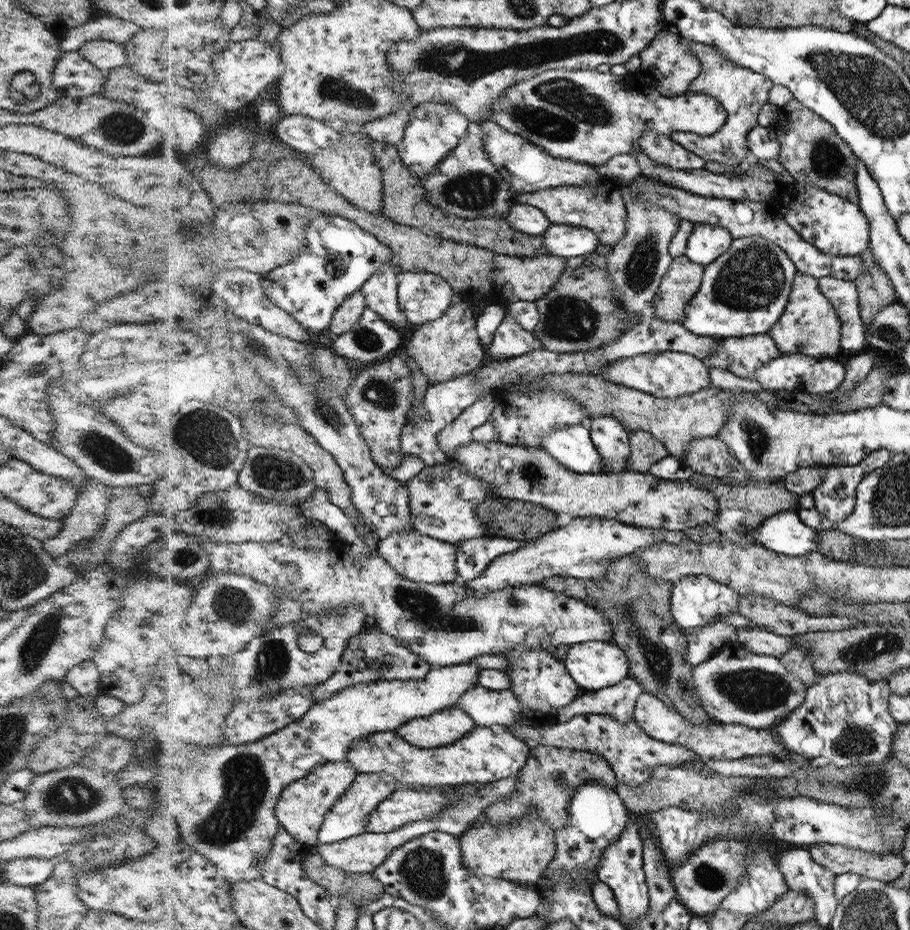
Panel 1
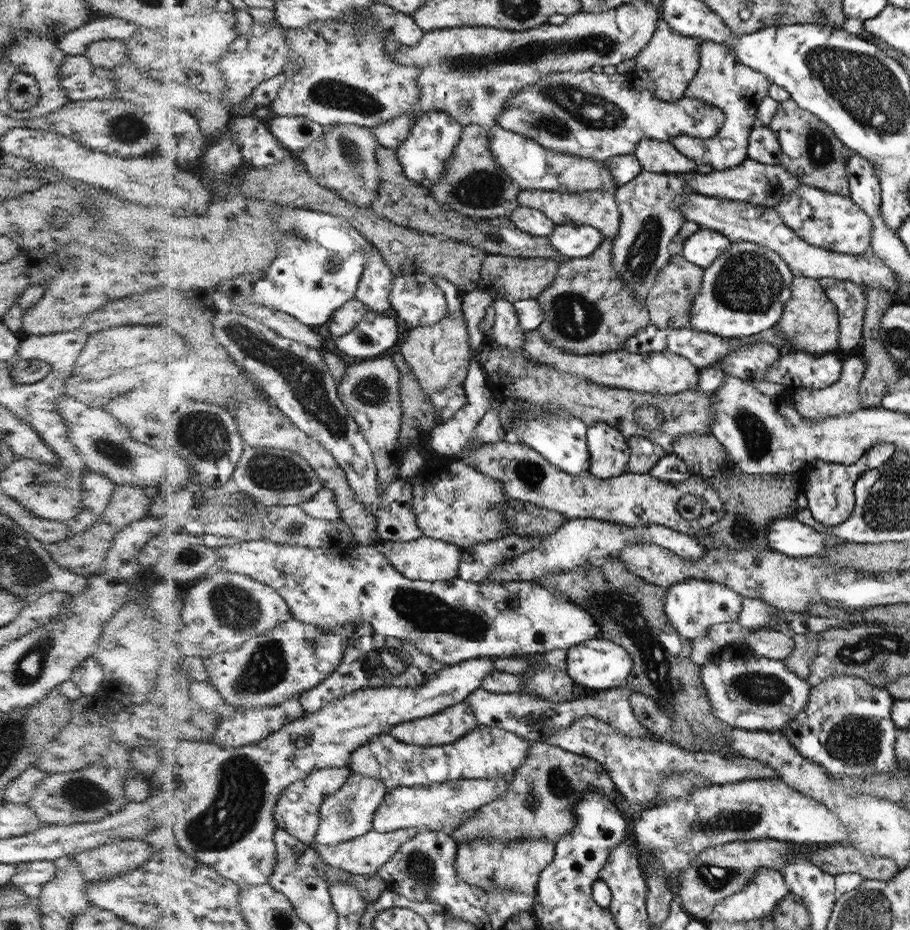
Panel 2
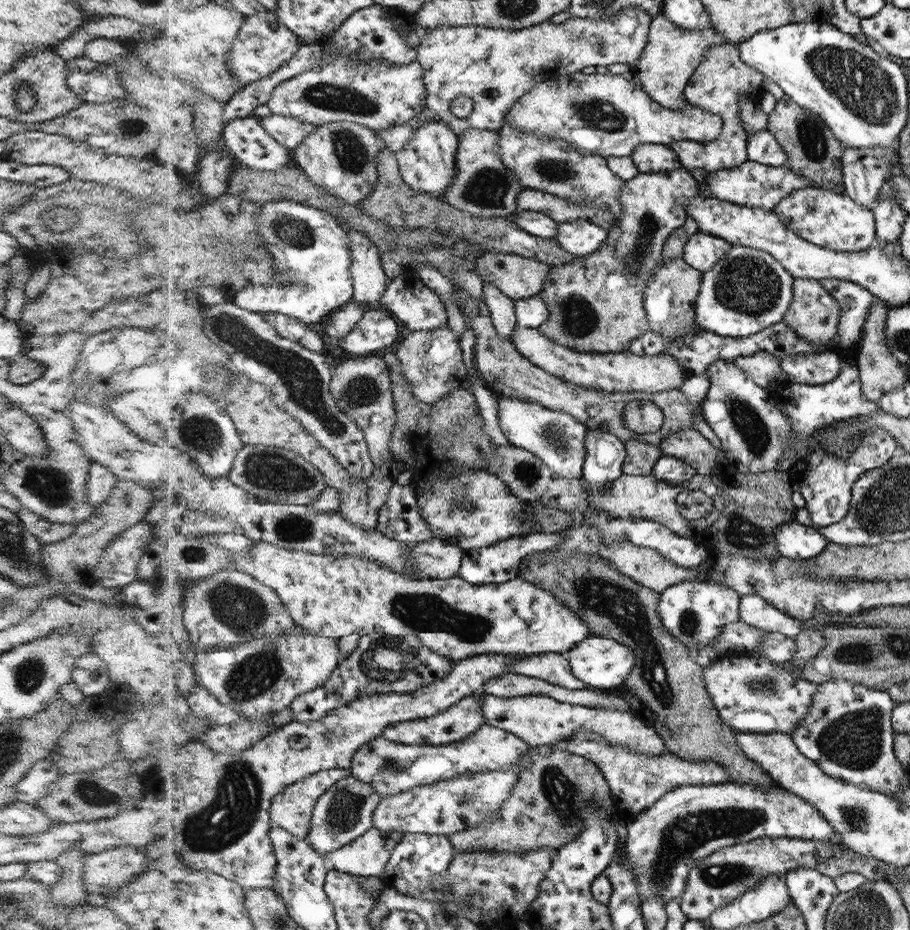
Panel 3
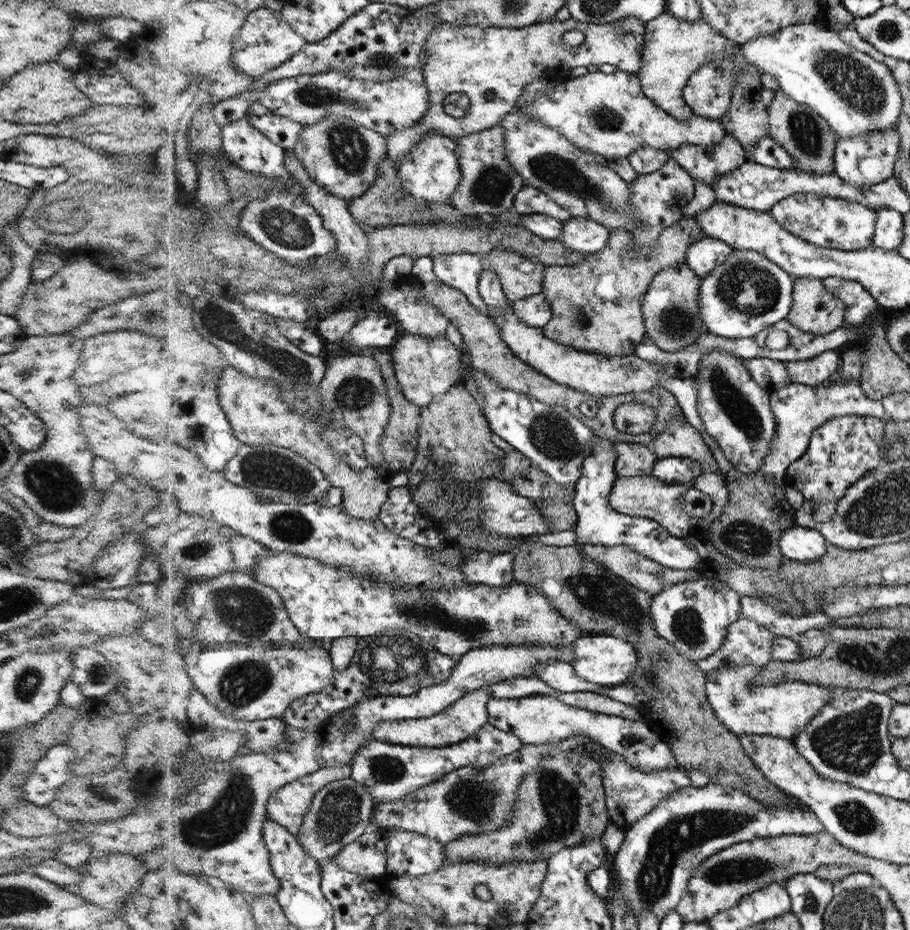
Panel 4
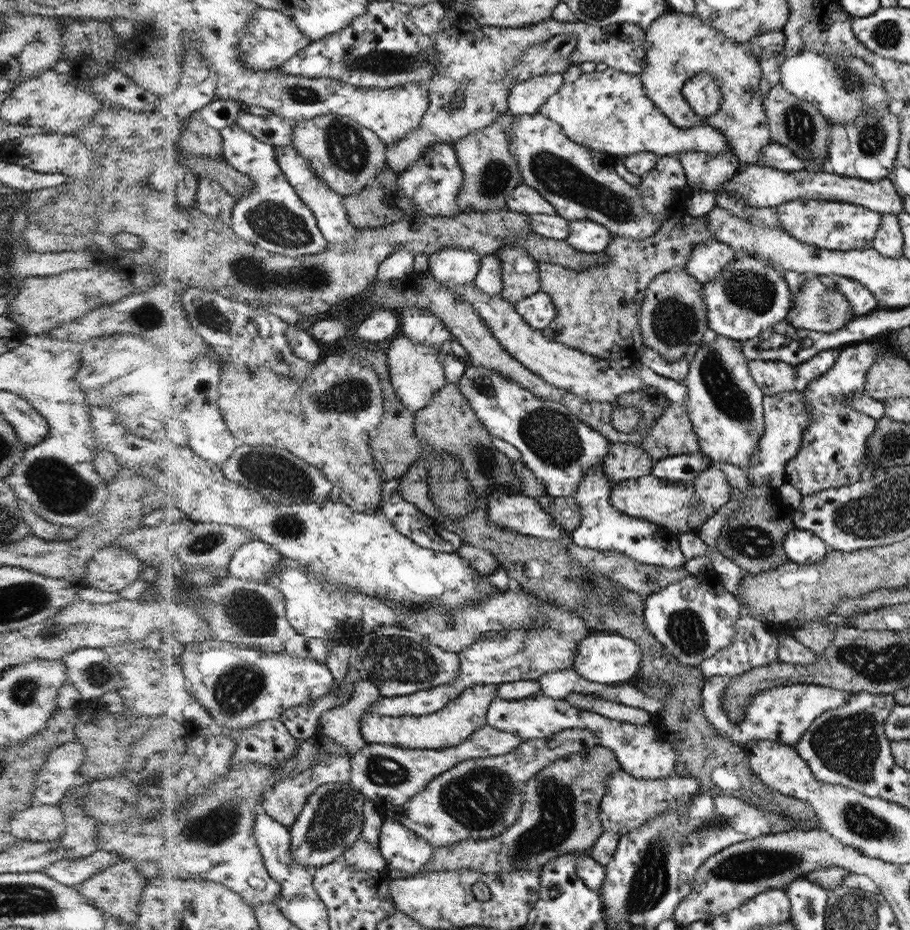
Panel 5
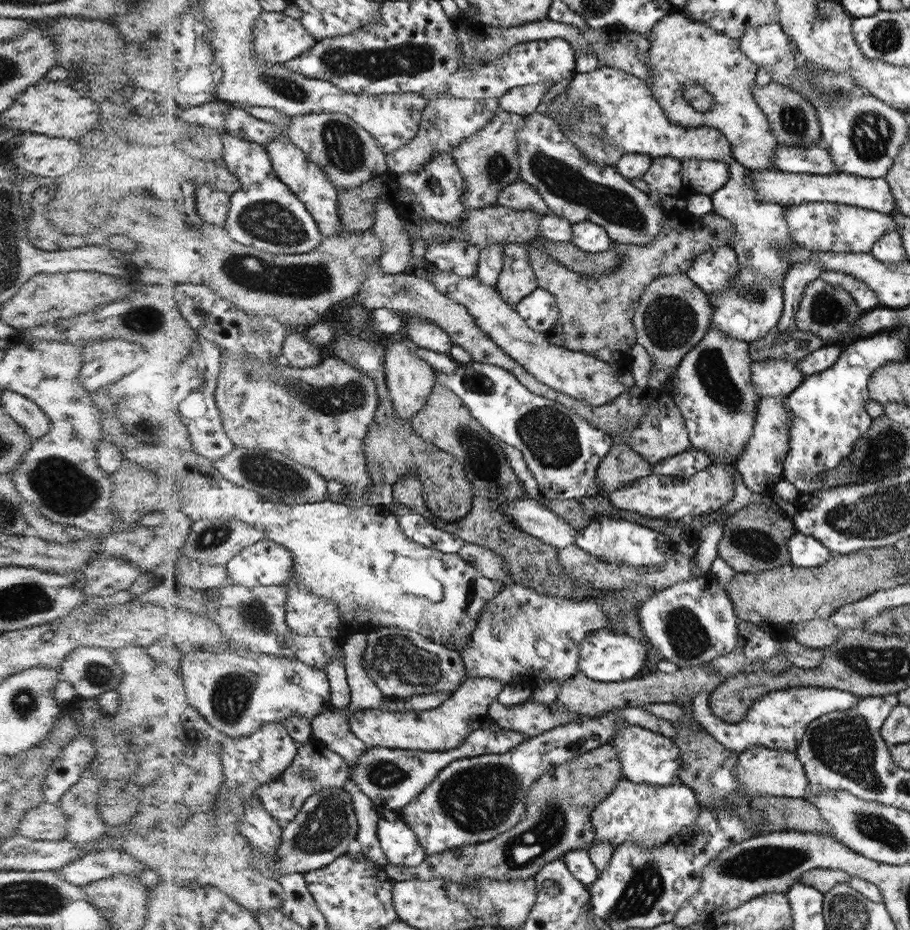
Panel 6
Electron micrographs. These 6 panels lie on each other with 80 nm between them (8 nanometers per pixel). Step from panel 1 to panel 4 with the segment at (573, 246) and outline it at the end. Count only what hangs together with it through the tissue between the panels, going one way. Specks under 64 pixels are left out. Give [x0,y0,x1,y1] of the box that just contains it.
[560,217,609,254]

